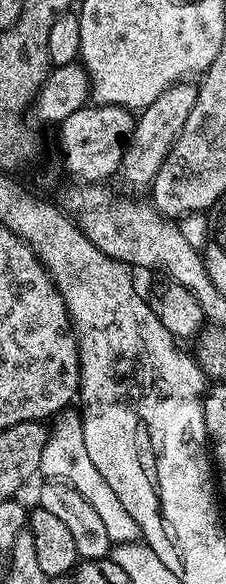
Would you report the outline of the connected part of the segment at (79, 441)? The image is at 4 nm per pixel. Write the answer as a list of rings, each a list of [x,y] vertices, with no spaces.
[[[66,410],[54,421],[47,446],[43,448],[43,458],[39,469],[40,475],[49,482],[60,482],[71,486],[83,498],[87,498],[88,504],[99,513],[99,519],[104,522],[107,529],[107,538],[111,538],[114,546],[119,544],[134,543],[140,537],[141,531],[127,514],[127,509],[123,507],[123,502],[115,498],[115,490],[107,486],[107,481],[99,470],[95,470],[95,462],[91,462],[90,455],[87,454],[87,442],[83,442],[83,422],[81,413],[77,410]]]

